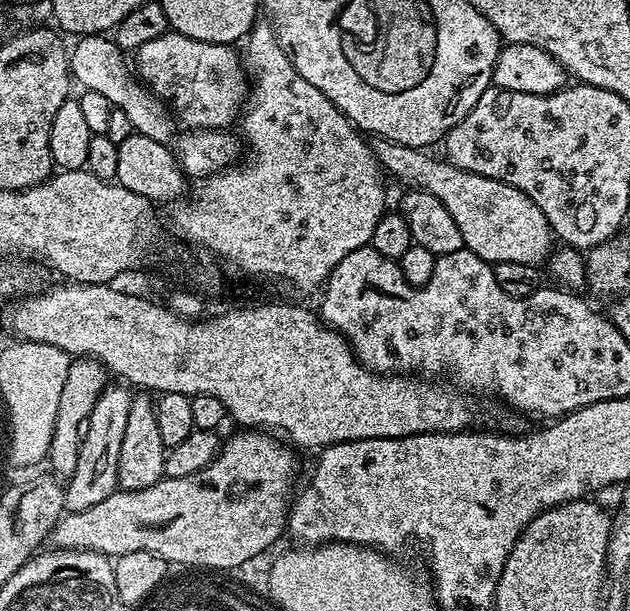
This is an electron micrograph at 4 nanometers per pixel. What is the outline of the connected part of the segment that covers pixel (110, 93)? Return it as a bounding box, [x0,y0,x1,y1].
[70,35,178,145]

